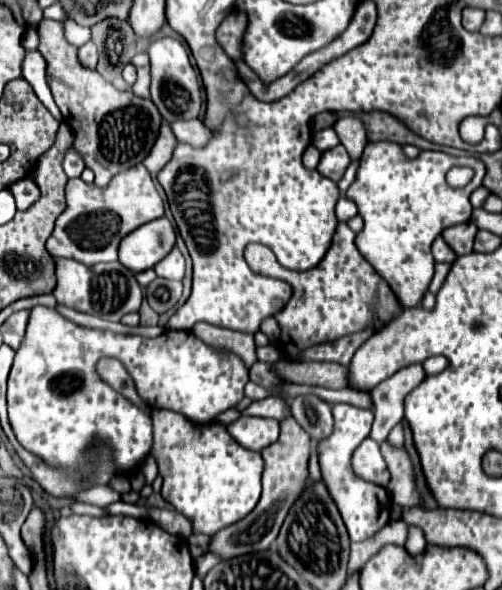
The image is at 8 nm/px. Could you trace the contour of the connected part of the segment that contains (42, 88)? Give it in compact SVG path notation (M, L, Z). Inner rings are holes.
M26 52L26 60L24 60L24 66L22 66L22 76L32 84L36 96L40 98L40 102L50 110L58 110L54 98L52 98L52 92L50 92L50 86L46 82L46 60L42 58L40 52Z

